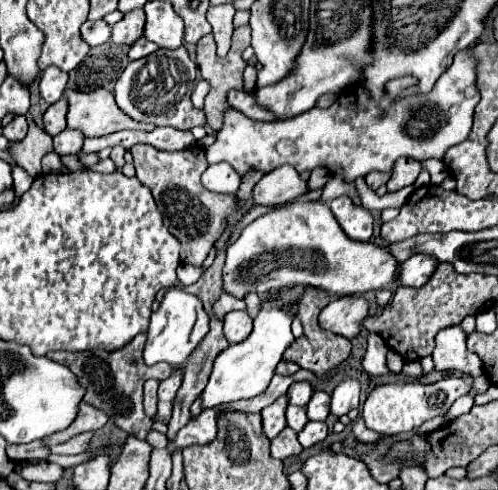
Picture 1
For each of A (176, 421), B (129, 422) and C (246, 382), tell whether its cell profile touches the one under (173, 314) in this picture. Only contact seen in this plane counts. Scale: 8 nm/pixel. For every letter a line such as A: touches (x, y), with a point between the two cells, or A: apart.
A: touches (200, 342)
B: touches (155, 363)
C: apart

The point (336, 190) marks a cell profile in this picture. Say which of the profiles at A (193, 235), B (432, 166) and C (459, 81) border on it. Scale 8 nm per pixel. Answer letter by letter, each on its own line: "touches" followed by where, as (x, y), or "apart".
A: apart
B: apart
C: touches (341, 178)

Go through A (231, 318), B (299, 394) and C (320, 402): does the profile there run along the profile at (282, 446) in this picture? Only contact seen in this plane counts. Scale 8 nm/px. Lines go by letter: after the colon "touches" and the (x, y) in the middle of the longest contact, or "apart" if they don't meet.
A: apart
B: apart
C: apart

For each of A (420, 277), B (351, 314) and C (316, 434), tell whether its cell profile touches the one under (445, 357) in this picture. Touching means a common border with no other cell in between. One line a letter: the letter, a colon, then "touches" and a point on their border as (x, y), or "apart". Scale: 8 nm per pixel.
A: apart
B: apart
C: apart

